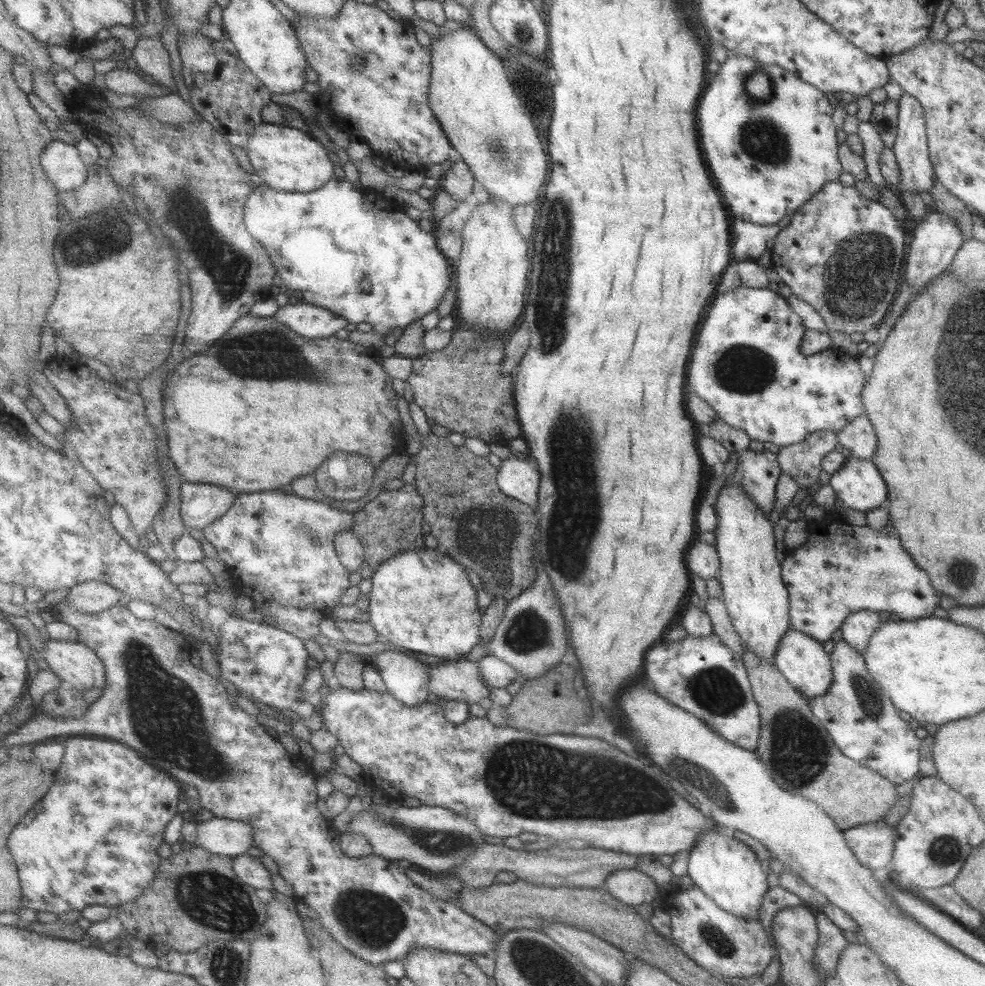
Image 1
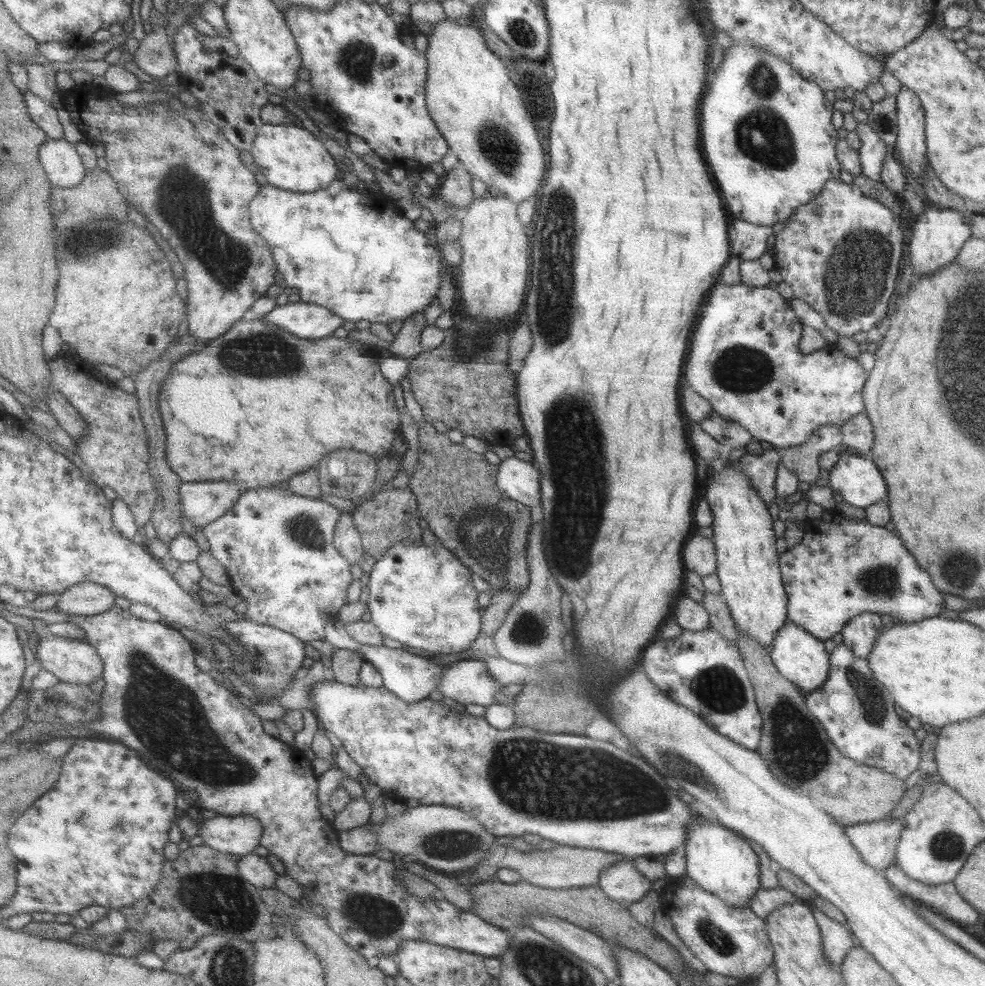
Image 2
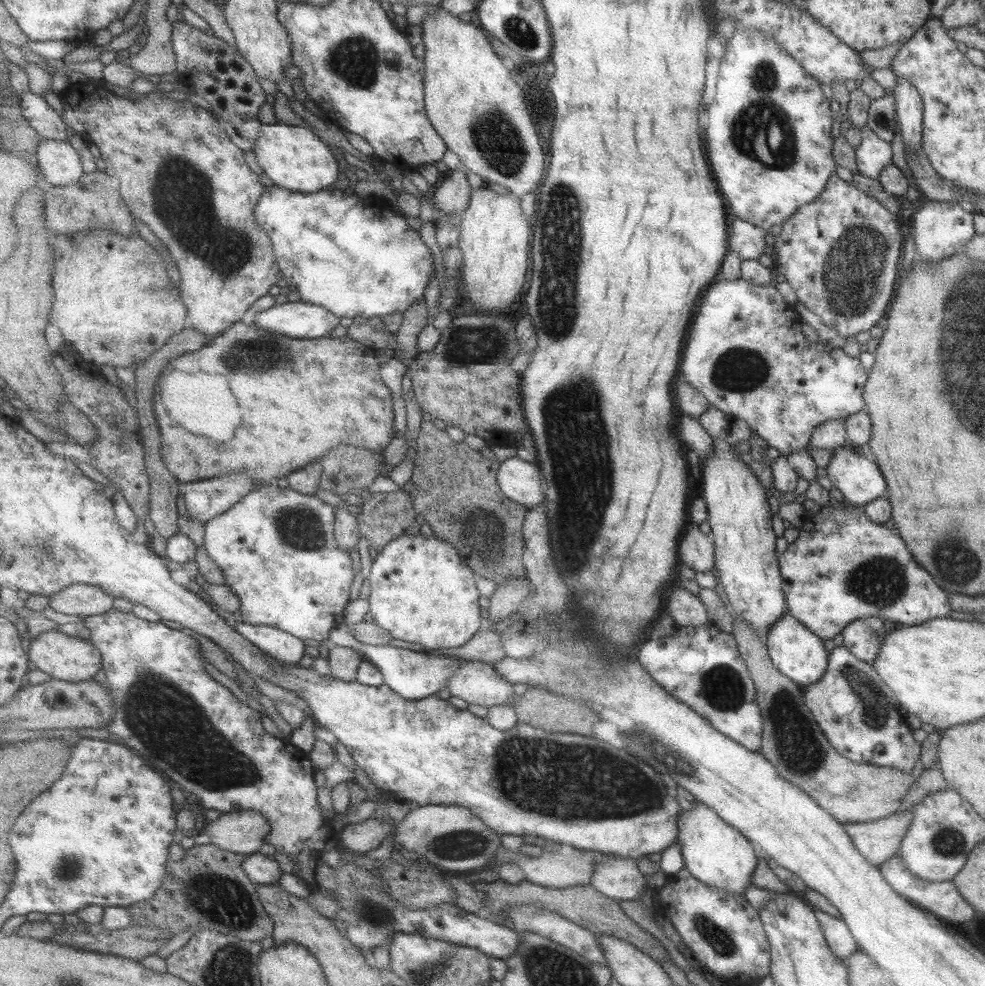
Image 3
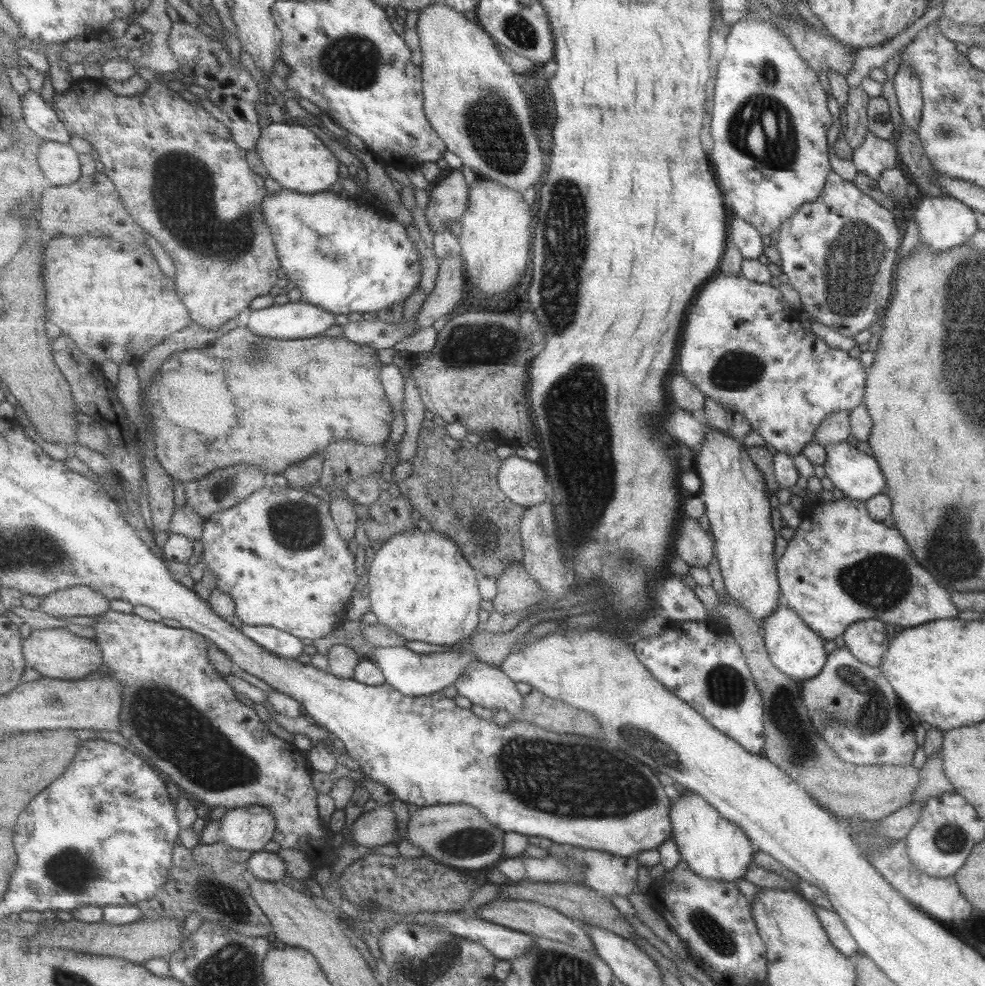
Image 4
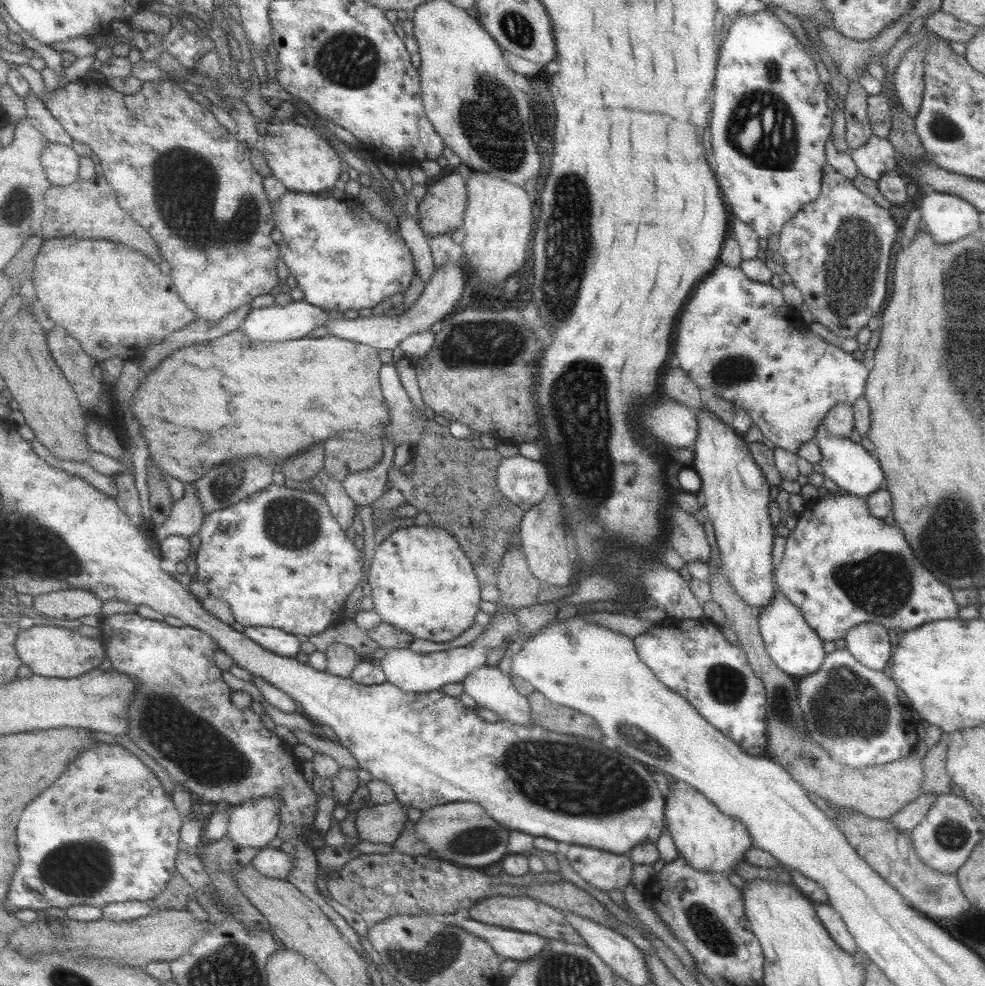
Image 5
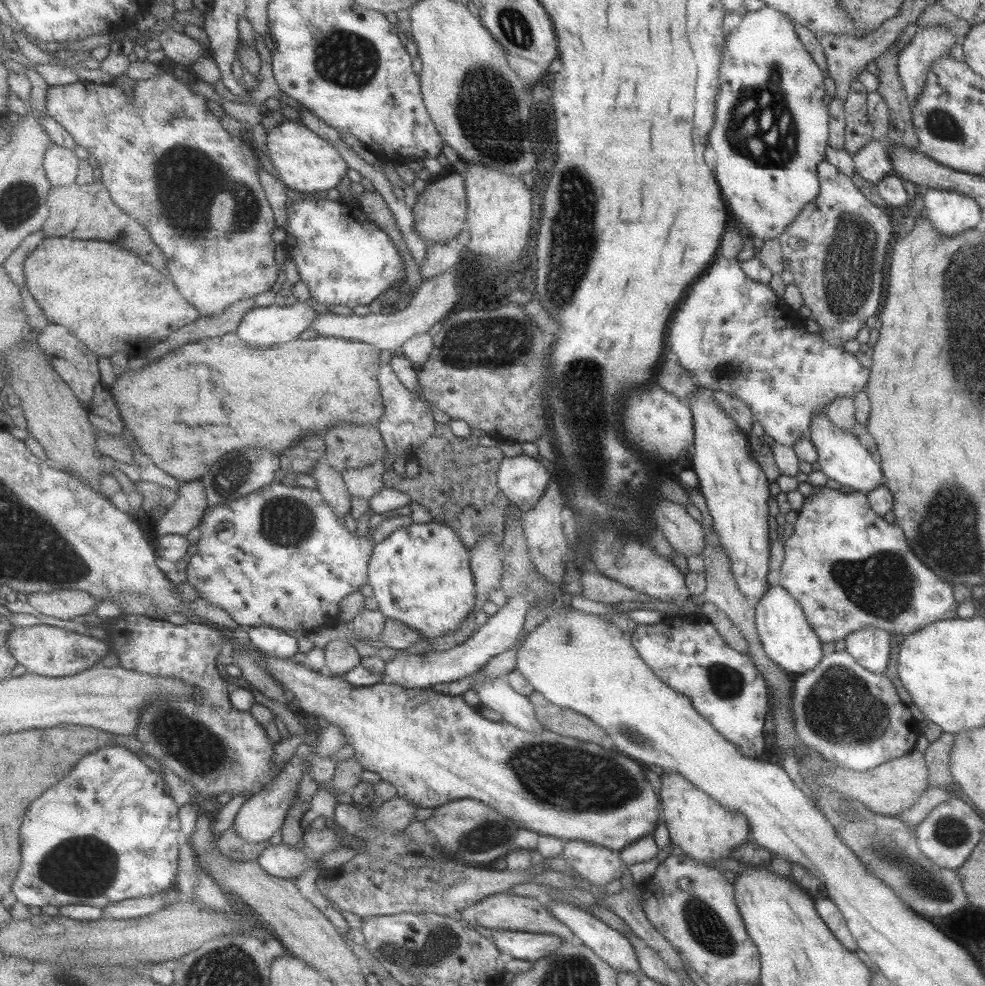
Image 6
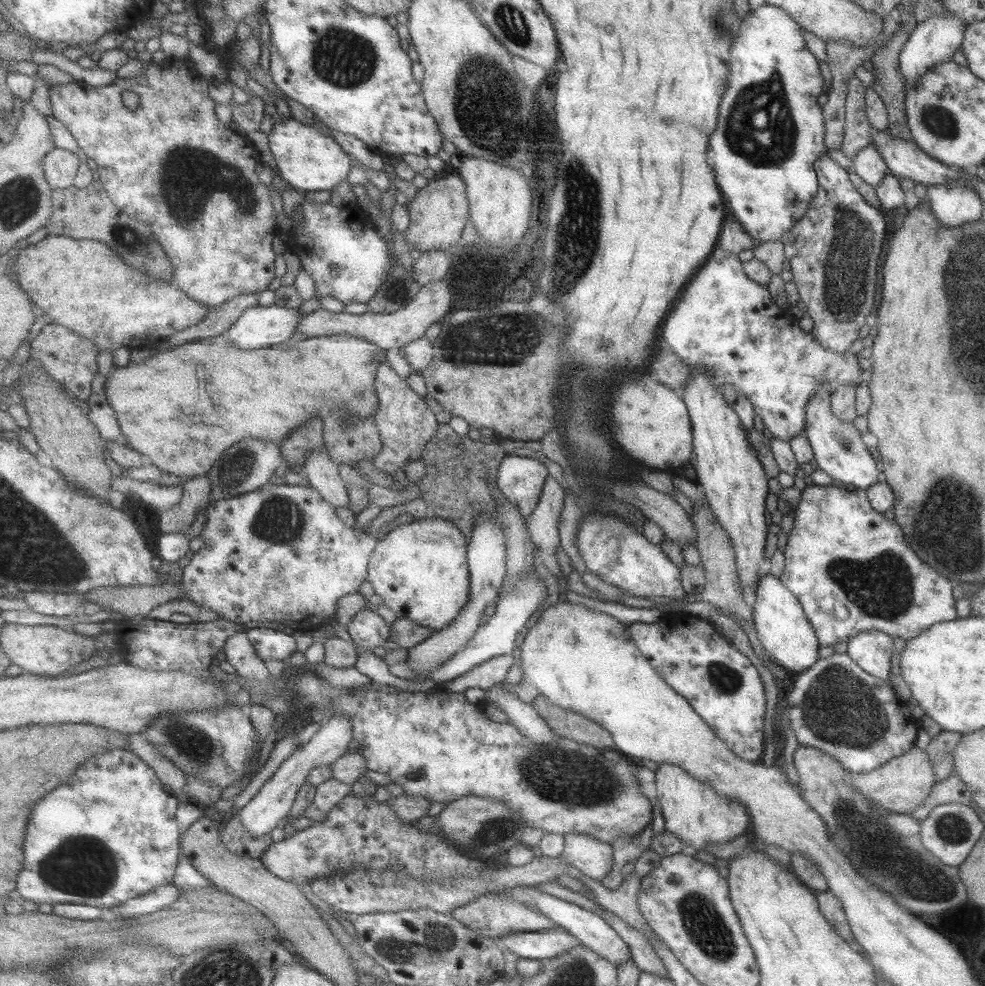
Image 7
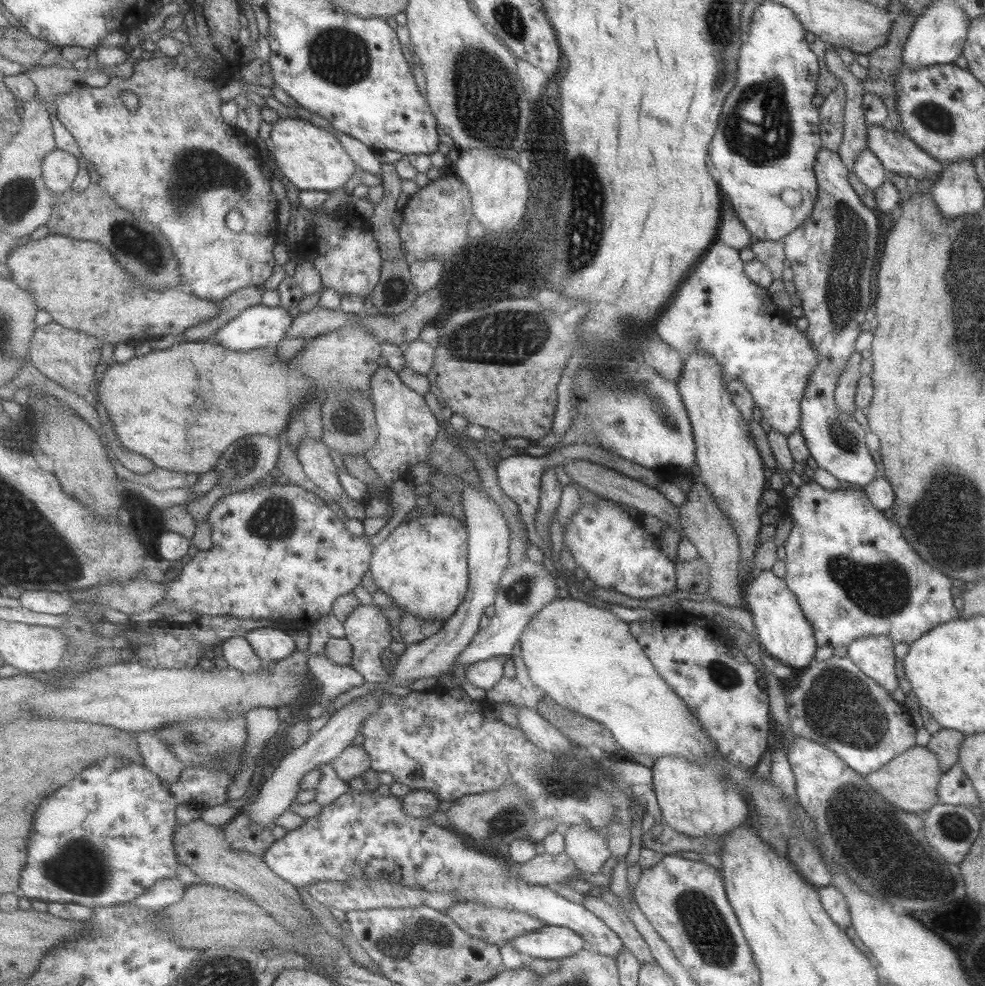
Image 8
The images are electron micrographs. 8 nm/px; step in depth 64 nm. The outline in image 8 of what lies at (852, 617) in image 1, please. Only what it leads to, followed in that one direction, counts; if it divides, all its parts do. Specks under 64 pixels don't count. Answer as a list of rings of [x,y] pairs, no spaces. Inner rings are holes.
[[[863,636],[846,646],[846,656],[863,674],[882,686],[895,702],[903,705],[905,695],[895,677],[894,645],[884,636]]]

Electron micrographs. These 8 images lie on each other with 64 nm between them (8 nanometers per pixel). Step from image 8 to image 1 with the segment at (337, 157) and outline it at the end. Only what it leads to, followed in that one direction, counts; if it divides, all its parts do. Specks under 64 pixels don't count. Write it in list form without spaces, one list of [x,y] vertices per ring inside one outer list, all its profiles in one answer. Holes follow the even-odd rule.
[[[265,122],[253,131],[246,152],[255,174],[273,188],[287,192],[311,192],[323,188],[335,177],[335,165],[339,163],[306,130]]]

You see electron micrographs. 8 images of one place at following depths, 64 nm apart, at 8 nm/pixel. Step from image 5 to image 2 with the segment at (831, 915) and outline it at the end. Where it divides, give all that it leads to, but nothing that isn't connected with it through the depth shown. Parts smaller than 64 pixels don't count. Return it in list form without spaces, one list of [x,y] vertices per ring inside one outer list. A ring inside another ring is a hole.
[[[811,907],[811,909],[820,930],[821,946],[826,962],[837,968],[853,948],[851,934],[847,927],[840,925],[836,920],[831,920],[818,908]]]

